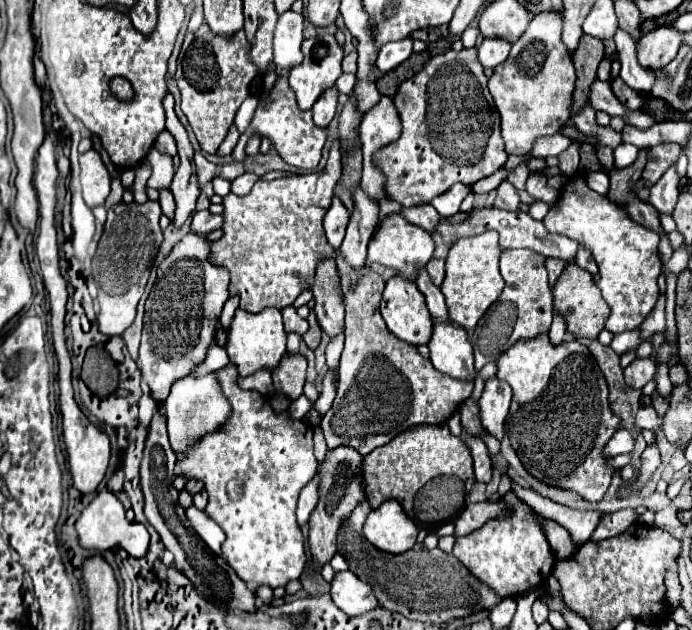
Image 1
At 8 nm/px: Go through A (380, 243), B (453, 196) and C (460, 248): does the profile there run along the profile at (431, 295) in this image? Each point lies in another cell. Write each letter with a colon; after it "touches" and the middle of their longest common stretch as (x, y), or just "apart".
A: touches (418, 274)
B: apart
C: touches (446, 305)

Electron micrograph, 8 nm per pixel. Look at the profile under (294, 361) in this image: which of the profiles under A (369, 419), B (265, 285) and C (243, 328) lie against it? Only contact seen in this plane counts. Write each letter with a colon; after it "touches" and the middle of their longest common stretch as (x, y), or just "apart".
A: apart
B: apart
C: touches (279, 360)

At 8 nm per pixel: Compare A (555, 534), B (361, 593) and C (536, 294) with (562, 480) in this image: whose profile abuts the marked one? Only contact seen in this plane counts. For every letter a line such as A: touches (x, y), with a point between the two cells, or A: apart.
A: apart
B: apart
C: touches (519, 341)

